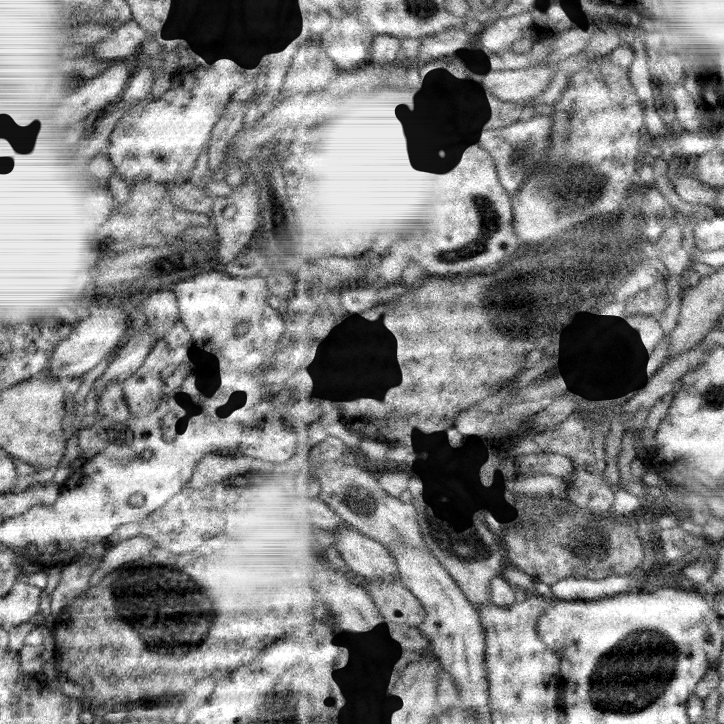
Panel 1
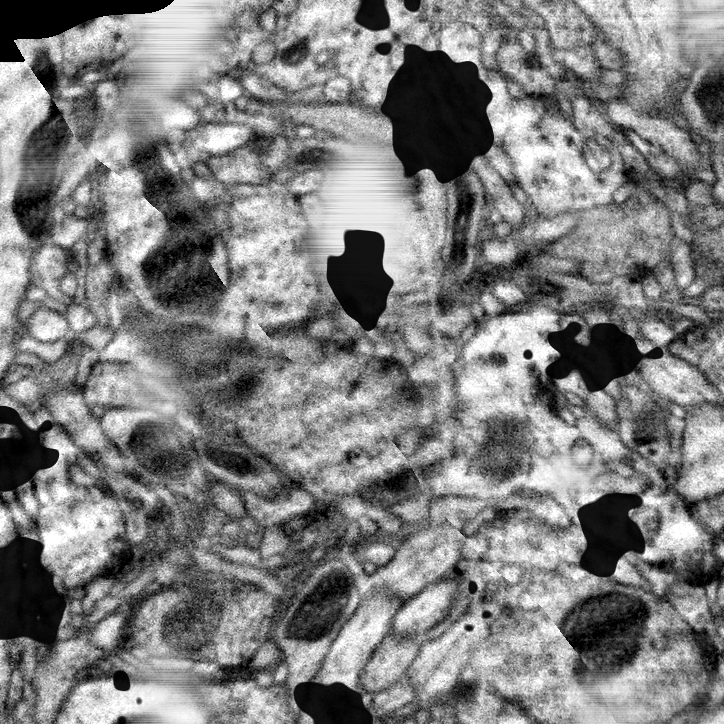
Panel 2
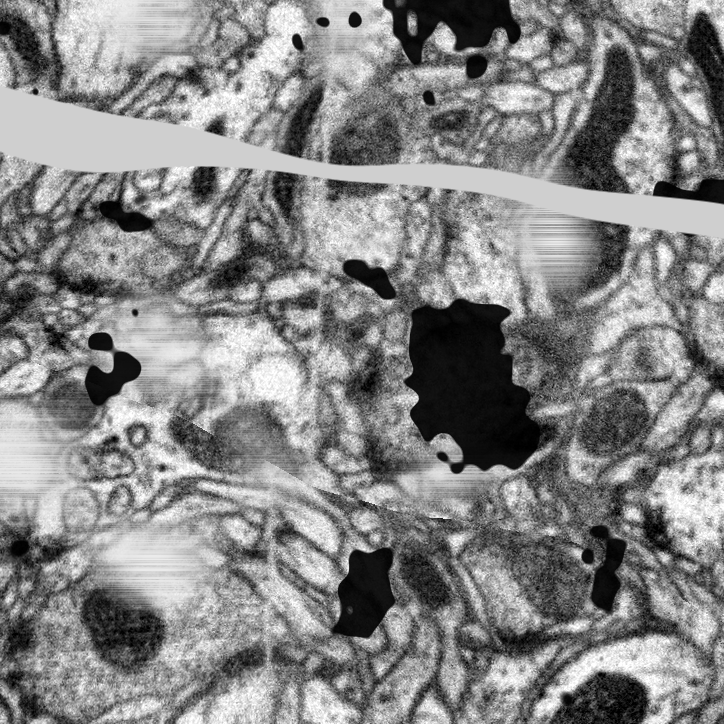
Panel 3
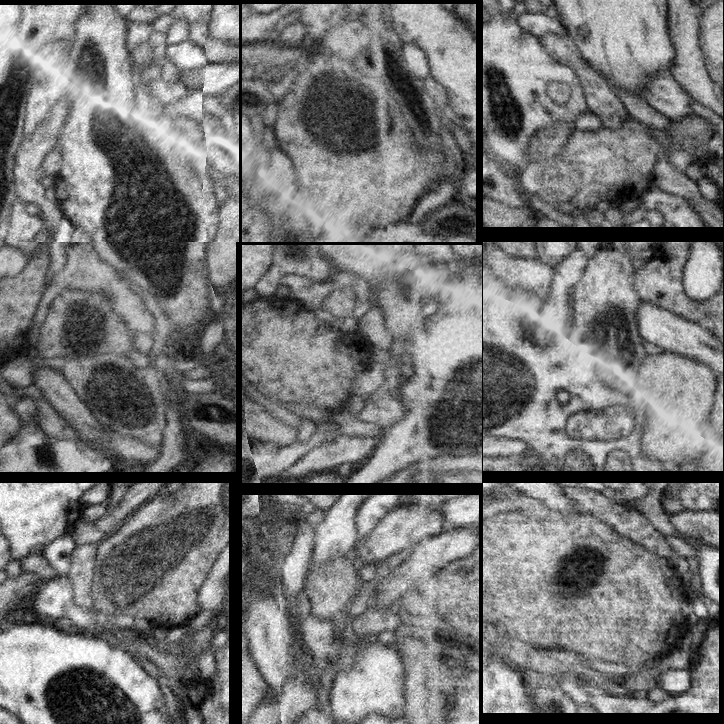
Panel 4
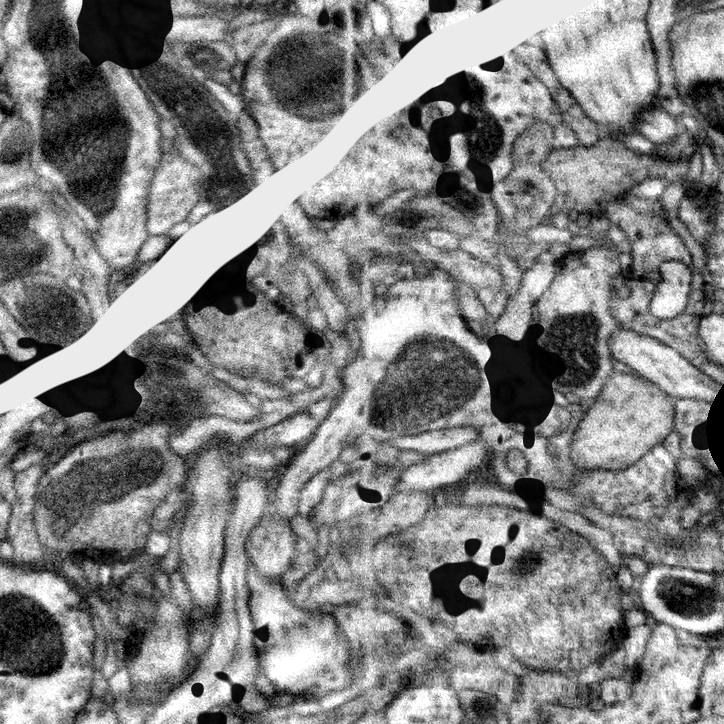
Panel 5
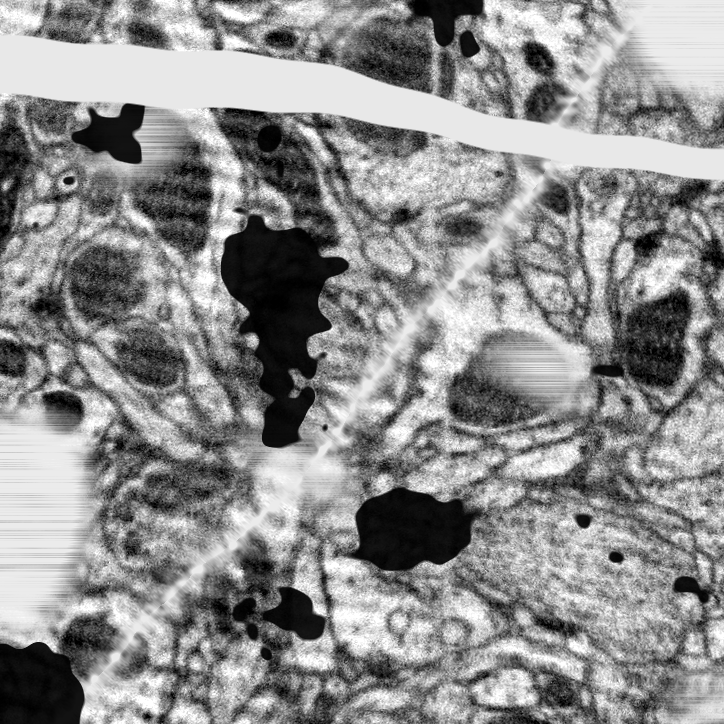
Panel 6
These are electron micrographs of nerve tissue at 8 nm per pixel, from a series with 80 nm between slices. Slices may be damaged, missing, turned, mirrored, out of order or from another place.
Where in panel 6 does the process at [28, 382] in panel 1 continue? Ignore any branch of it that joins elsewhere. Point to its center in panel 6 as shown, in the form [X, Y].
[699, 439]

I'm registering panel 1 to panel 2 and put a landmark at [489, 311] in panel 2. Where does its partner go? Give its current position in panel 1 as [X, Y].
[248, 276]

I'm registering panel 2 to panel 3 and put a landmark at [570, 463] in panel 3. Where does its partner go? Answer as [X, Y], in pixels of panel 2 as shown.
[208, 491]

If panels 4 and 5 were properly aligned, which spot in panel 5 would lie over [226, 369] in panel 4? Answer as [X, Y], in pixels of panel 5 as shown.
[179, 328]

